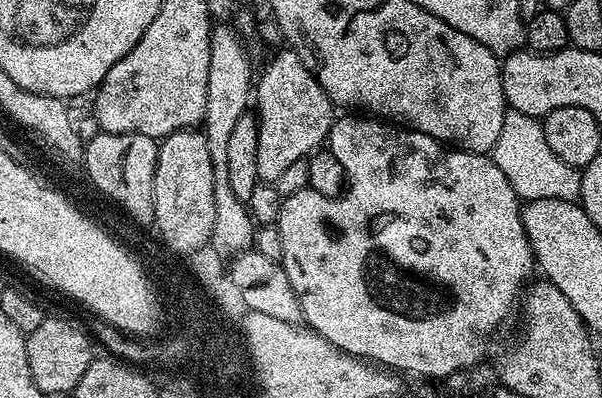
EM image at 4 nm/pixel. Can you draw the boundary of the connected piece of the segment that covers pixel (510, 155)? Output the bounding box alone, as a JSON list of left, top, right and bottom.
[492,110,582,202]

